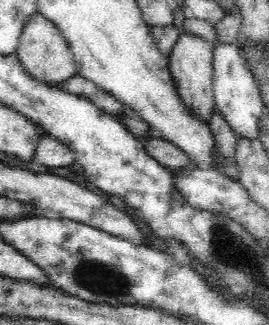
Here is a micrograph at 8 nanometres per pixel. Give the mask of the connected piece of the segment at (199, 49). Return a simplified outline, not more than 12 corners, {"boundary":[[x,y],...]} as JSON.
{"boundary":[[181,33],[169,53],[175,95],[209,125],[215,45]]}

